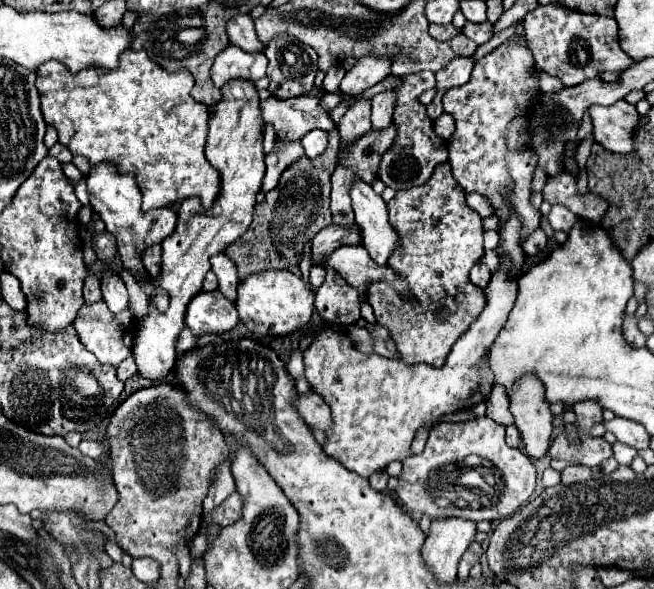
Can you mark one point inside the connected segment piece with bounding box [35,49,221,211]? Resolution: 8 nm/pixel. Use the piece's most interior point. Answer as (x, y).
(137, 117)

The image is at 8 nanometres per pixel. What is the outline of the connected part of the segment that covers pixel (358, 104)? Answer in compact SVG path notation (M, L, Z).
M357 99L339 123L341 139L355 139L371 129L371 99Z

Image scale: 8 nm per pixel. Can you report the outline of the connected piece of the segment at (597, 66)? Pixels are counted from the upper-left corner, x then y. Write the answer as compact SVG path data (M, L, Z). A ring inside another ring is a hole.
M549 3L537 5L533 11L529 11L523 19L523 27L537 67L547 75L559 77L567 87L599 77L605 71L623 73L633 65L633 61L619 47L617 23L613 17L579 13L565 5Z

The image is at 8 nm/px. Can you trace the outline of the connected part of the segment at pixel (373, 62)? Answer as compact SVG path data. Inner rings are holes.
M363 57L359 63L347 71L341 81L341 93L357 97L371 89L375 83L383 81L391 75L391 59L389 57Z

